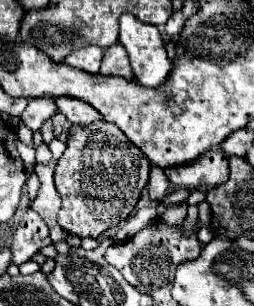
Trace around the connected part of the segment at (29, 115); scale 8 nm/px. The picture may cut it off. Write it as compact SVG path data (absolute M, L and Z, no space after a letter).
M32 98L22 112L22 120L30 130L40 130L44 122L48 122L56 114L56 106L52 98Z

